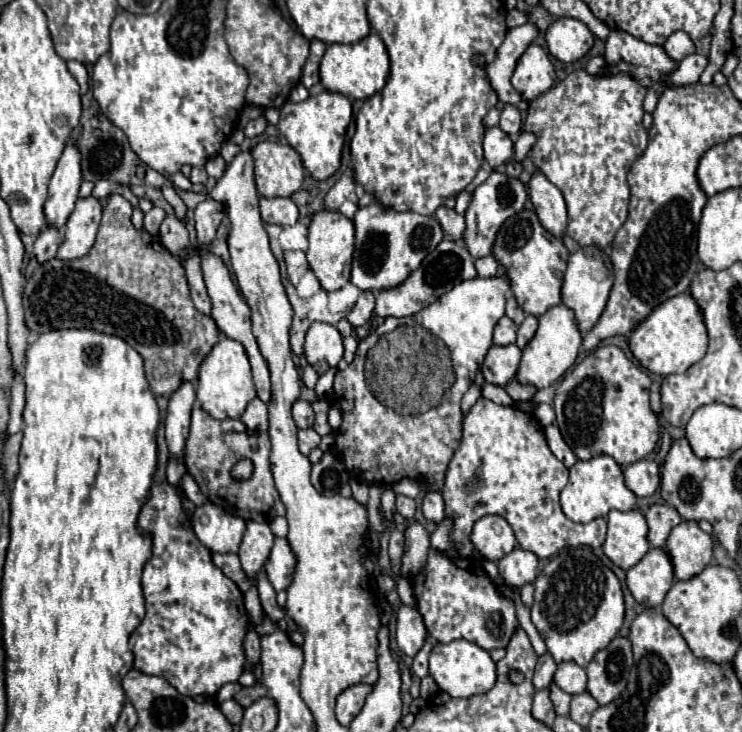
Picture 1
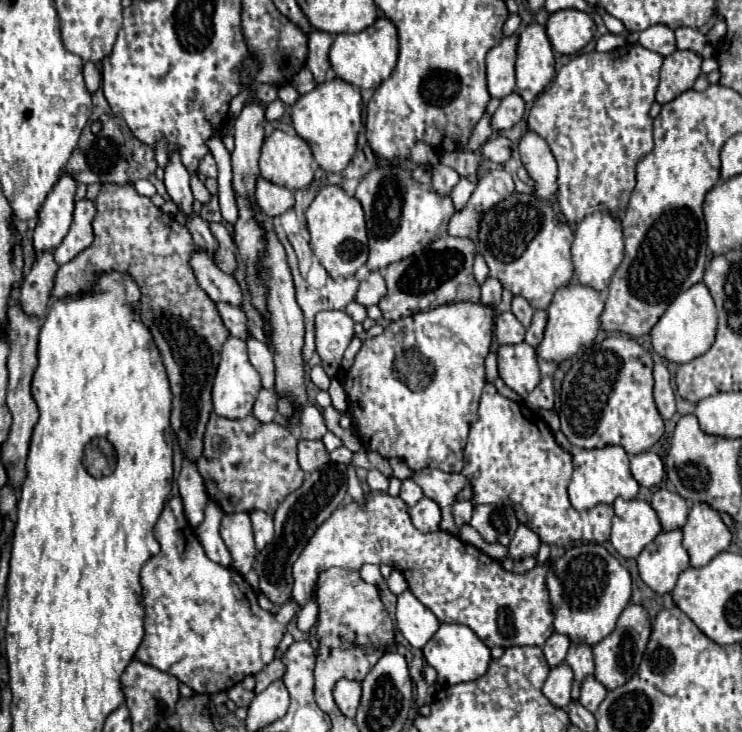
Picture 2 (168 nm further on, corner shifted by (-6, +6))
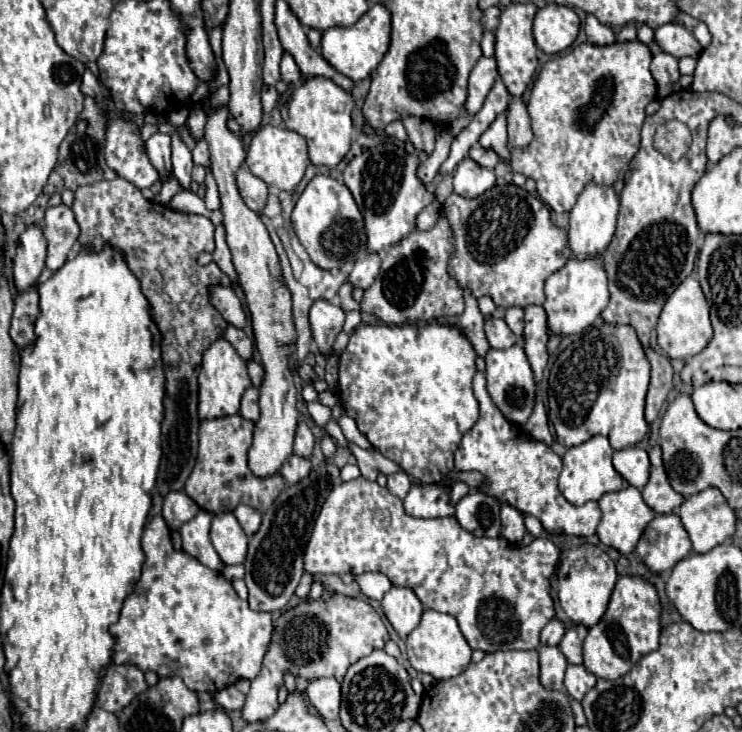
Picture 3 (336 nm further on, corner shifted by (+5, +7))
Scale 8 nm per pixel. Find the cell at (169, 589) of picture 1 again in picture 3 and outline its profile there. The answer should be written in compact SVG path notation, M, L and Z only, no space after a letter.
M161 515L147 523L143 531L143 551L147 561L143 565L141 579L135 583L133 593L125 599L119 621L111 625L111 633L115 637L113 663L133 663L143 673L153 671L159 677L181 677L191 691L217 693L223 687L233 685L237 679L255 679L273 637L271 613L253 611L237 597L231 581L219 571L205 567L185 551L177 551L171 543L169 527Z

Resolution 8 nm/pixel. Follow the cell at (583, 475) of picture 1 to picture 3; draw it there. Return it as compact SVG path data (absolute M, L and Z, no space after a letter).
M591 437L589 441L569 447L563 457L563 471L559 477L559 491L571 505L583 505L587 501L597 501L603 493L619 491L623 487L623 477L615 471L613 463L613 447L609 445L607 437Z

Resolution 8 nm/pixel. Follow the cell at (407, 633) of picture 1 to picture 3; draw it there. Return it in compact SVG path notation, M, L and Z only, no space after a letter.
M391 587L389 593L385 593L381 605L385 617L401 639L407 639L407 635L421 623L421 601L407 587Z

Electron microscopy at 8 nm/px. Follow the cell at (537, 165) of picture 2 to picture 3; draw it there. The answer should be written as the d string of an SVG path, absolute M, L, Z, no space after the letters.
M511 99L509 103L507 131L509 131L509 147L515 147L515 149L525 149L533 139L527 107L521 99Z

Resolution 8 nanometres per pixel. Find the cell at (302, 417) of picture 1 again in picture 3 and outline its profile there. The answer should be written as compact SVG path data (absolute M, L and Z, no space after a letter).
M299 421L297 433L295 433L295 453L309 457L313 451L313 445L315 445L315 437L313 437L309 425L305 421Z

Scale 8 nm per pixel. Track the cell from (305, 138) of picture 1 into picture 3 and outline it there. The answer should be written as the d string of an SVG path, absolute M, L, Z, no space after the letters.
M313 77L295 89L295 93L281 110L281 115L287 129L305 137L309 145L309 159L313 165L337 167L351 145L351 131L353 131L351 111L353 111L351 93L341 89L331 79Z

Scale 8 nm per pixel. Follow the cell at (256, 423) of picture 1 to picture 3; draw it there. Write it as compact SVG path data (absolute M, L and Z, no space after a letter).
M249 387L243 393L239 415L245 417L245 419L251 419L251 421L259 419L259 389L257 387Z

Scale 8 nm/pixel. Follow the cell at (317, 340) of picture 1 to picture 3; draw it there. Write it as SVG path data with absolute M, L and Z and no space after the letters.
M323 299L313 303L309 311L309 323L311 323L313 341L321 355L329 357L333 353L333 343L343 329L343 321L345 321L345 313L341 311L341 307L331 305L329 301Z

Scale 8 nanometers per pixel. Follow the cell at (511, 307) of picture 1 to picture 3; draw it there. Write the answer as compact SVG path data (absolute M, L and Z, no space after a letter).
M509 307L505 311L505 323L509 325L509 329L517 337L521 337L521 333L523 333L523 309L521 307Z

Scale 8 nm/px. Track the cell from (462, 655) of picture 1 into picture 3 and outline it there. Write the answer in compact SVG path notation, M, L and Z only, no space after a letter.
M431 609L425 611L421 617L421 625L407 637L407 657L409 657L411 667L415 671L427 673L435 679L449 679L449 677L463 673L467 669L467 665L471 663L471 653L473 653L473 649L465 641L463 633L457 625L457 619L447 613L439 613L439 611L431 611Z

